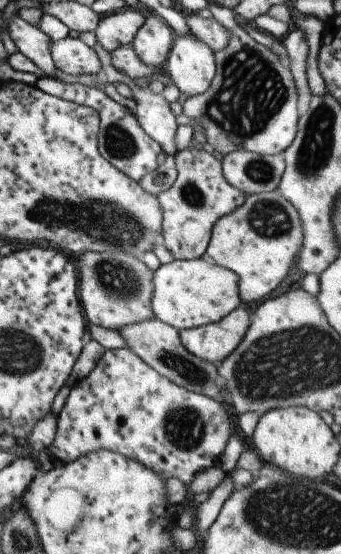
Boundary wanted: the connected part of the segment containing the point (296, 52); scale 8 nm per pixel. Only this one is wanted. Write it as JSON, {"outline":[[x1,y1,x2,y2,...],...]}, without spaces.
{"outline":[[302,30,289,31,289,34,280,39,288,55,287,66,290,69,296,92,300,101,310,96,304,72,305,56,308,50,306,39]]}

